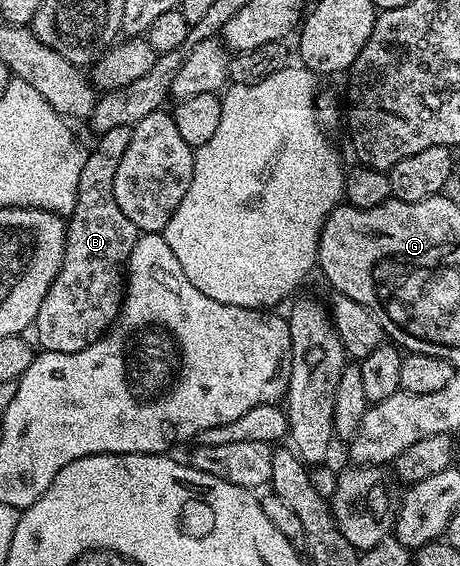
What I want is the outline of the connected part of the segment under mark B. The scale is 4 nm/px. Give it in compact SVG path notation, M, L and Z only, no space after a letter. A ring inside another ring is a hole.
M112 127L112 131L97 138L94 150L85 154L80 171L80 183L76 187L76 207L69 213L66 221L66 246L60 271L56 279L52 279L48 295L44 295L44 303L40 303L40 311L34 320L34 326L40 329L40 346L47 353L84 351L84 347L96 343L105 335L122 310L124 270L140 232L120 211L113 195L113 180L116 176L116 167L119 166L125 148L128 147L131 130L131 127Z

